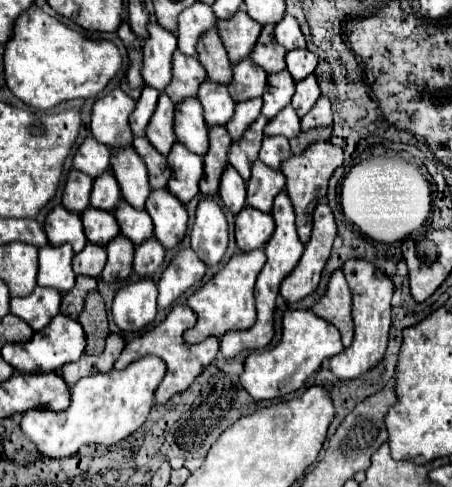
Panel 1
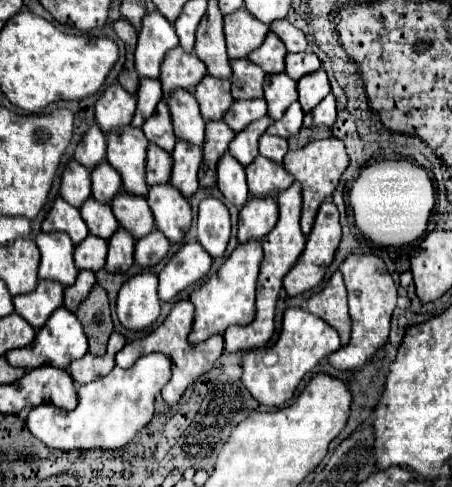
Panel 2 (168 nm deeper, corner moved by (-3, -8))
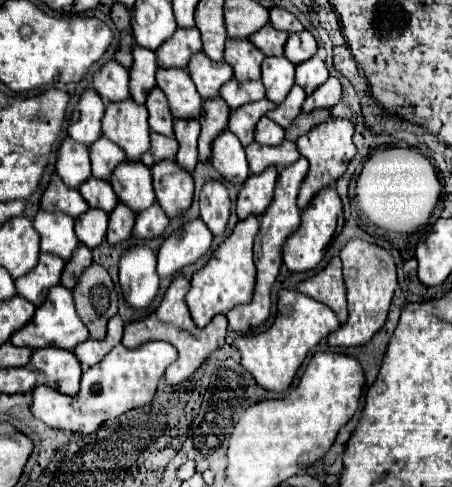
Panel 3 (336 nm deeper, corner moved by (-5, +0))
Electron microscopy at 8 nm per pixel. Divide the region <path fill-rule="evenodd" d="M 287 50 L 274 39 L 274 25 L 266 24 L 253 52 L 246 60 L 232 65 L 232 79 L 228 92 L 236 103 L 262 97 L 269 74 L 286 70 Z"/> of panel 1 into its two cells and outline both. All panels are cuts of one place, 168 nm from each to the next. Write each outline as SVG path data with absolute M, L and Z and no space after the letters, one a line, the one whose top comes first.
M274 25L263 26L258 42L250 54L251 60L269 75L286 70L286 55L287 50L274 39Z
M251 57L232 65L232 79L228 92L236 103L262 97L267 86L268 74L255 64Z

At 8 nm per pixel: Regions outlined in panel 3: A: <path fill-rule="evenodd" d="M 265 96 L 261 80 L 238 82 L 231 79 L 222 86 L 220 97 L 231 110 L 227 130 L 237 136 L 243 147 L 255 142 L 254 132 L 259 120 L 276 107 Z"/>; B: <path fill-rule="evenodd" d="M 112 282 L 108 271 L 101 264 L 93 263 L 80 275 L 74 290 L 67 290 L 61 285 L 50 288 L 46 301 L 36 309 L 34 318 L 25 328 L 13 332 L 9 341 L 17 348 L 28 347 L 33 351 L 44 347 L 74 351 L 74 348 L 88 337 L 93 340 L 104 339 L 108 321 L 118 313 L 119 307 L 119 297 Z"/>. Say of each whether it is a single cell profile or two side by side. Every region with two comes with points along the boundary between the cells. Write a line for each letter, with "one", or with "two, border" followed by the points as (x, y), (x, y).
A: two, border (264, 97), (256, 101), (243, 103), (231, 110)
B: two, border (71, 290), (75, 312), (87, 329), (89, 336)

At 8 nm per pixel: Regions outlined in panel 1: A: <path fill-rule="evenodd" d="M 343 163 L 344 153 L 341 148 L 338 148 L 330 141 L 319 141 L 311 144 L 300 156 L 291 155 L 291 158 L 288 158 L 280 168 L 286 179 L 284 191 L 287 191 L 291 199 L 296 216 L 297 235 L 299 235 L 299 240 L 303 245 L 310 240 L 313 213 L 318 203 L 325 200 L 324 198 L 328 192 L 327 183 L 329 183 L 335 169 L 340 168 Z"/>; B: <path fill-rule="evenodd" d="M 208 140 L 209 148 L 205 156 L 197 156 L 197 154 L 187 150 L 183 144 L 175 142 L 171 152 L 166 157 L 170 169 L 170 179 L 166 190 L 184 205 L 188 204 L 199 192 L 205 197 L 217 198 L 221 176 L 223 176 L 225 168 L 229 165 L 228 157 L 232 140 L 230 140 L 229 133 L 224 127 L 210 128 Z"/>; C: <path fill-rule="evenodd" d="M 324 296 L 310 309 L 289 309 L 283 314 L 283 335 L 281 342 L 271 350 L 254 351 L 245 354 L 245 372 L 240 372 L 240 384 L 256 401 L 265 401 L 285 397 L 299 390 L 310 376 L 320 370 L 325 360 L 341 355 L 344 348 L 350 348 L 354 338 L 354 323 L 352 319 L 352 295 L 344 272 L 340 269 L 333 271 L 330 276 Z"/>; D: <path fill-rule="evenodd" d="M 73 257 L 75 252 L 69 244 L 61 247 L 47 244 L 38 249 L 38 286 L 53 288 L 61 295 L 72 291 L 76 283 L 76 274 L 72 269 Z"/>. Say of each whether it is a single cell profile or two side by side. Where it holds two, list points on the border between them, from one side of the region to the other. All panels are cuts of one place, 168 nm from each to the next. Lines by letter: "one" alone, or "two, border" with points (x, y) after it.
A: one
B: two, border (202, 157), (203, 170), (198, 184), (200, 191)
C: two, border (309, 309), (334, 326), (340, 335), (340, 340), (344, 347)
D: one

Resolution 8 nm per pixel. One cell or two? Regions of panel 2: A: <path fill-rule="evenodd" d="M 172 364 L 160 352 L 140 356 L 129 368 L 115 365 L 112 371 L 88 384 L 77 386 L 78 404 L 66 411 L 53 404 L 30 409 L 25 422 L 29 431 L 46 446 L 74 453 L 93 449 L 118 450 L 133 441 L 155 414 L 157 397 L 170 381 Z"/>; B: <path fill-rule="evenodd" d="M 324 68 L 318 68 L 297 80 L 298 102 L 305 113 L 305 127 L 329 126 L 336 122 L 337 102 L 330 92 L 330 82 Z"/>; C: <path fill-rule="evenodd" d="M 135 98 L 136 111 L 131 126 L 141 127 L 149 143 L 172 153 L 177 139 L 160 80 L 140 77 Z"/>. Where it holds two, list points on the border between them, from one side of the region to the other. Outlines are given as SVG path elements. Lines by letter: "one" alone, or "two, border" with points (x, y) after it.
A: one
B: two, border (330, 92), (317, 104), (305, 114)
C: two, border (163, 97), (152, 112), (140, 126)

